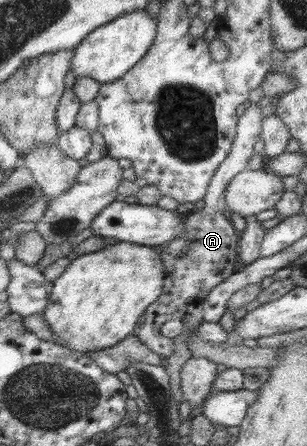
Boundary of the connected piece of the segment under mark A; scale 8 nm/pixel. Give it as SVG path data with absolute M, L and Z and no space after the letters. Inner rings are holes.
M251 104L245 109L242 116L237 118L236 134L230 152L226 158L216 167L206 192L201 200L204 202L203 209L187 212L184 218L185 232L180 236L174 236L166 244L160 244L159 255L164 263L163 291L156 300L149 304L145 311L144 323L134 331L148 351L154 352L160 357L172 356L174 353L173 339L166 338L159 333L159 328L167 320L182 318L191 312L197 304L221 280L228 278L239 265L237 244L239 233L233 228L226 214L225 190L228 182L240 171L246 168L246 164L252 158L254 143L261 139L260 128L262 110L258 104Z

